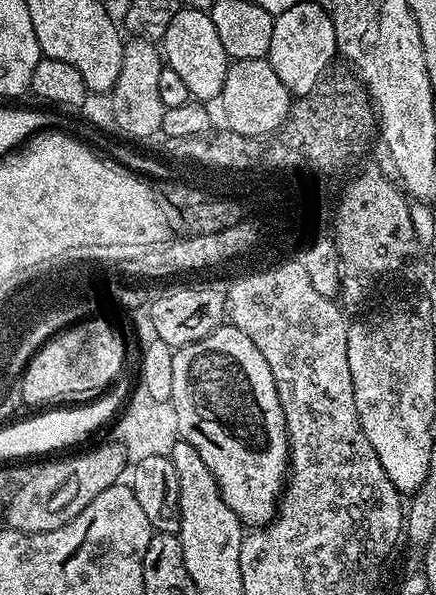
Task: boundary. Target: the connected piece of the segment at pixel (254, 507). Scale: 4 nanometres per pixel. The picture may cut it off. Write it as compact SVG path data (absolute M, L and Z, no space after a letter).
M221 324L214 332L210 332L202 340L191 342L185 346L179 347L173 356L174 386L172 403L174 404L174 413L178 416L178 435L183 441L188 442L206 460L206 468L215 476L216 483L220 489L222 500L230 504L233 512L240 517L241 523L248 528L263 528L276 517L278 513L278 499L284 492L284 483L290 473L290 463L288 460L288 429L286 428L286 416L282 412L282 404L278 400L276 391L276 381L270 372L270 364L266 364L266 356L254 348L254 340L246 336L231 324Z

